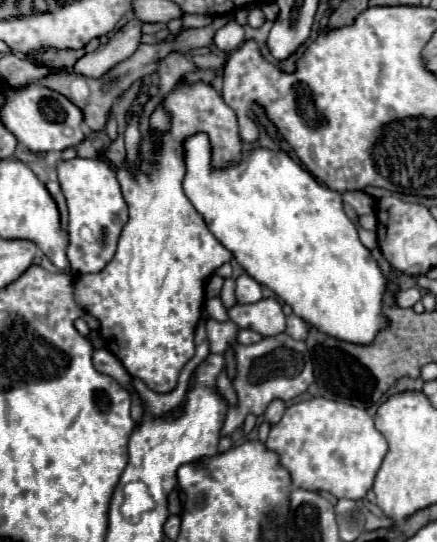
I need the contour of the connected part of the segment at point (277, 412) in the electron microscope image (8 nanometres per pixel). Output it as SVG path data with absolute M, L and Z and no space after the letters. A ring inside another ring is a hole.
M273 400L273 402L267 406L267 410L265 410L265 420L267 420L269 424L277 424L277 422L281 420L283 410L285 410L285 402L283 402L283 400Z

